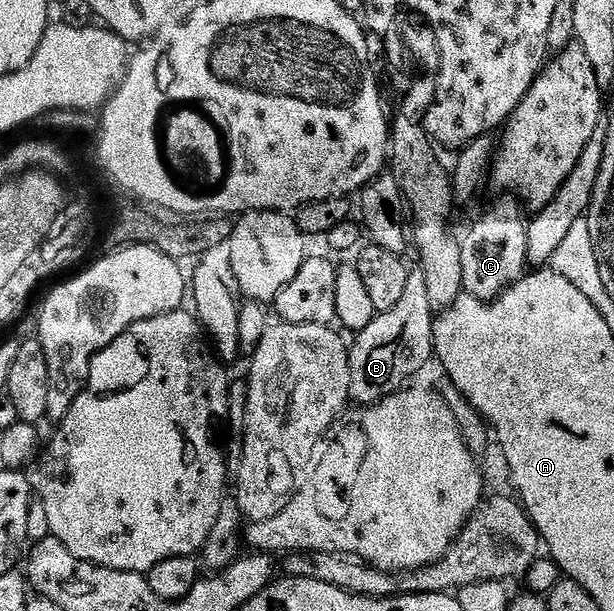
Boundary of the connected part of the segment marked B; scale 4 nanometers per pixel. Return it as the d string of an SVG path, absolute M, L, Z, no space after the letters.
M416 267L406 279L406 291L402 300L390 311L377 313L376 318L361 333L355 334L351 342L348 362L350 363L349 398L357 406L374 405L392 393L398 393L409 384L415 373L420 373L434 357L432 347L432 322L434 314L430 307L426 275Z

